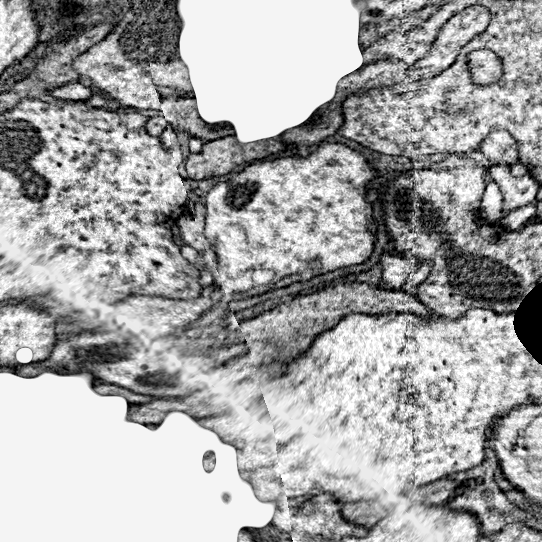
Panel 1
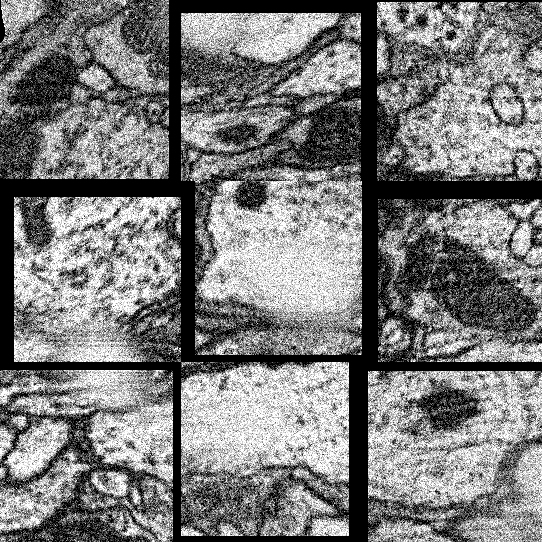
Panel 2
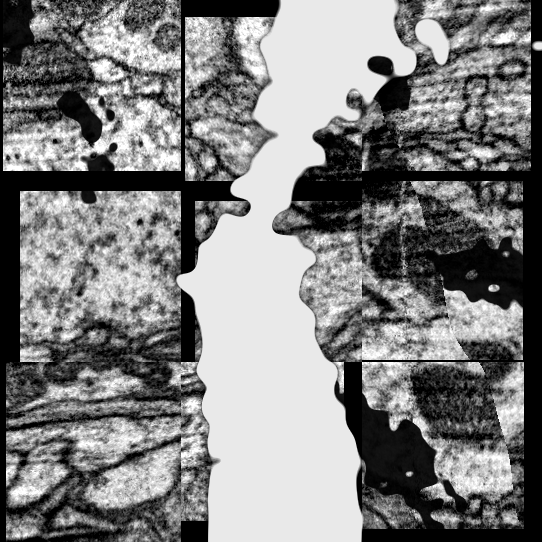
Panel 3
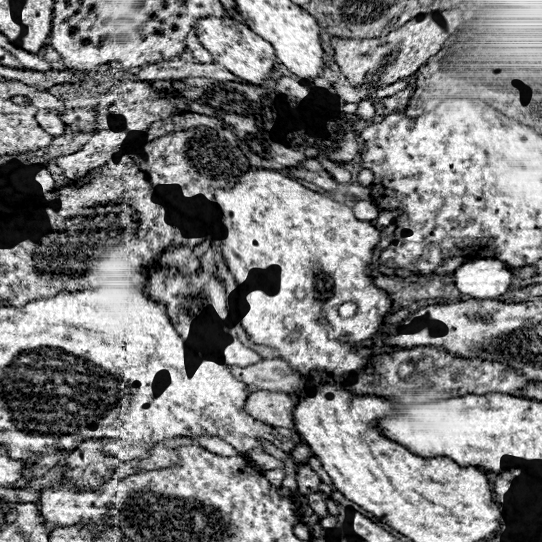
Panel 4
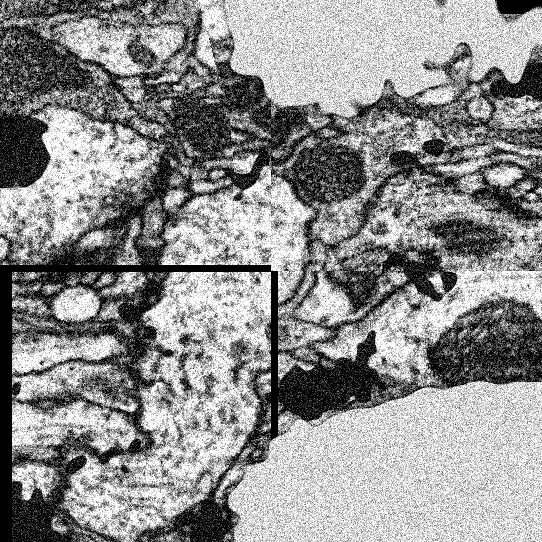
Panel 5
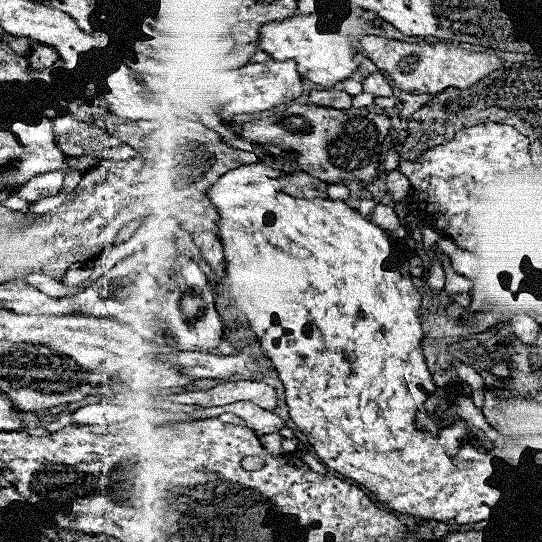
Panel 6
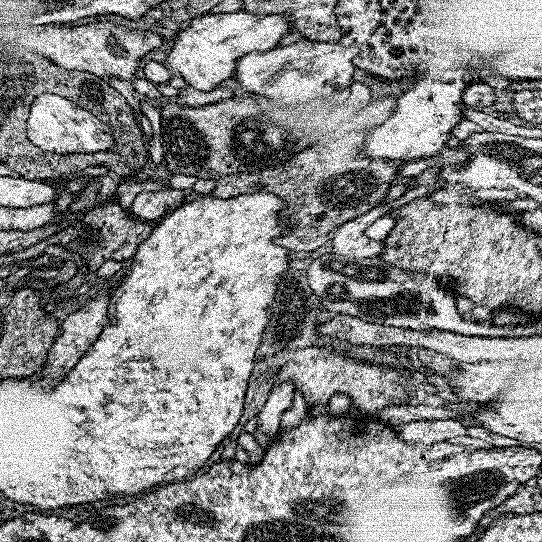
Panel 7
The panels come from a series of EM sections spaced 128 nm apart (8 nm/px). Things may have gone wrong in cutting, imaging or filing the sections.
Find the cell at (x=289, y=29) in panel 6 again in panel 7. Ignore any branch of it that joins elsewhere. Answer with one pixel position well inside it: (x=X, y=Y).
(x=204, y=52)

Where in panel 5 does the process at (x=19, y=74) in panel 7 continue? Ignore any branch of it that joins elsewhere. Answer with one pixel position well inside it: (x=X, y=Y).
(x=6, y=75)

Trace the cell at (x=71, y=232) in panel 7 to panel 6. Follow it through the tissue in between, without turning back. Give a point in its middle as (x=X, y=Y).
(x=414, y=265)

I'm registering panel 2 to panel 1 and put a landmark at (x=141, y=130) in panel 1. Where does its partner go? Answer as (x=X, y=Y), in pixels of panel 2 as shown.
(x=135, y=123)

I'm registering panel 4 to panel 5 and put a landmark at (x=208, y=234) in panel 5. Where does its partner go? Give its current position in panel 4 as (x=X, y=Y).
(x=336, y=237)

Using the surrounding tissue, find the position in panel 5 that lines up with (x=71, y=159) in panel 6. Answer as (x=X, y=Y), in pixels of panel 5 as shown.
(x=453, y=168)

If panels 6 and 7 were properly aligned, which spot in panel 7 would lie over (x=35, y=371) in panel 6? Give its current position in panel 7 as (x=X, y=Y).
(x=486, y=393)

